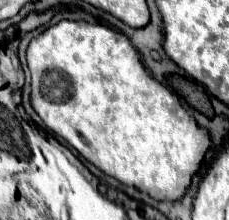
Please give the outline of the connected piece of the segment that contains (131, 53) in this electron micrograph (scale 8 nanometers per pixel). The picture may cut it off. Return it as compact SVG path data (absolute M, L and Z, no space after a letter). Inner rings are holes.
M59 21L31 39L27 63L31 69L31 105L49 129L57 131L99 171L123 185L135 187L155 201L181 201L211 147L209 131L197 125L173 89L153 79L141 63L137 49L121 31L85 21ZM169 139L175 139L173 147L167 145Z

